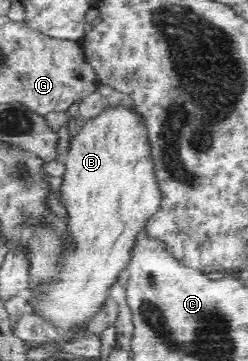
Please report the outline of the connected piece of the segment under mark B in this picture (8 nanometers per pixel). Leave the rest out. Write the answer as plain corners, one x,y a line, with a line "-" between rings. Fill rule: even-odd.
108,104
98,116
87,119
80,134
70,141
66,155
60,201
67,209
75,246
71,247
70,253
64,254
62,272
66,270
70,274
62,274
64,280
60,284
50,284
52,290
44,286
45,296
49,296
50,300
44,299
44,306
41,303
37,307
38,316
45,316
44,321
60,327
64,332
73,331
78,325
88,322
100,310
100,304
108,300
110,286
116,282
120,272
126,269
138,234
144,232
150,218
159,212
163,200
161,184
157,179
157,162
152,159
148,125
138,109
124,104

